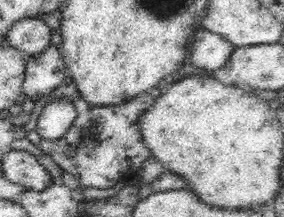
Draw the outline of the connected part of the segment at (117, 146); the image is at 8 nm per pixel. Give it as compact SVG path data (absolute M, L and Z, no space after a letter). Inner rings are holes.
M66 77L66 80L61 82L54 92L36 100L35 108L29 114L28 122L23 129L34 145L49 154L60 168L78 178L82 187L109 189L120 181L125 182L136 177L142 163L152 156L152 151L144 144L140 134L139 118L147 108L153 105L153 102L154 98L150 94L140 94L117 105L92 105L80 95L76 81ZM59 98L69 98L74 103L76 118L57 141L42 139L36 131L36 122L46 104ZM68 148L74 148L74 153L71 154L73 157L66 157Z

